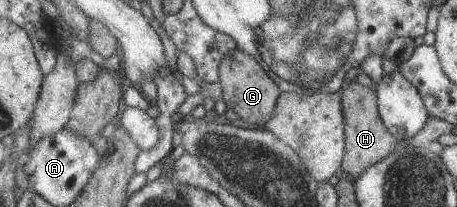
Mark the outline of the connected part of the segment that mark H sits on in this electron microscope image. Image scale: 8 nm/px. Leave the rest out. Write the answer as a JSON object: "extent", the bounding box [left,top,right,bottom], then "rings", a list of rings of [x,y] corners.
{"extent":[339,80,396,181],"rings":[[[352,80],[342,82],[339,91],[342,116],[344,120],[344,155],[341,161],[341,169],[350,176],[350,181],[356,180],[364,168],[370,164],[386,158],[392,150],[395,150],[396,138],[393,138],[380,121],[377,112],[377,100],[375,90],[366,88]]]}

